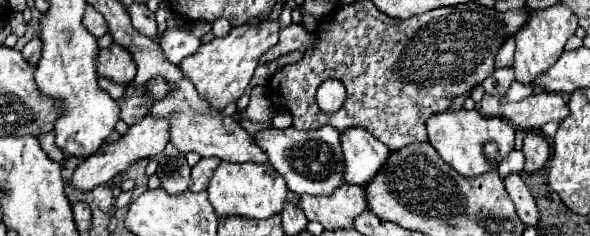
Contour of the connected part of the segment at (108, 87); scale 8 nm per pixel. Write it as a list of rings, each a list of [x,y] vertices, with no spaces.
[[[98,78],[98,84],[100,84],[100,86],[102,86],[114,100],[122,98],[124,92],[126,92],[126,88],[128,88],[128,86],[122,86],[122,84],[120,84],[120,86],[118,86],[118,84],[112,84],[112,82],[106,80],[106,78]]]

